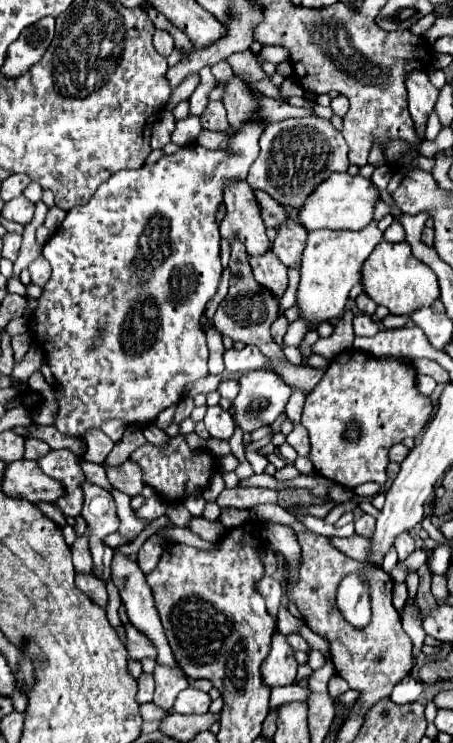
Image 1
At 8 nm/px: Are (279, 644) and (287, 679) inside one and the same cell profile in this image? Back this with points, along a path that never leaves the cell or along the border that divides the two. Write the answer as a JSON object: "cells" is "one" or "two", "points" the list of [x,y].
{"cells":"one","points":[[285,670]]}

